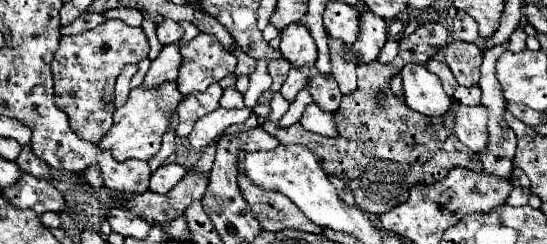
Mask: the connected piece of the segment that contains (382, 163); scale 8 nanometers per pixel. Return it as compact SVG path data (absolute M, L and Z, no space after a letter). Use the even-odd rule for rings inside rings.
M428 22L398 42L400 52L392 62L382 64L374 60L370 64L360 64L356 92L352 96L344 96L340 108L334 112L334 122L338 126L338 136L334 138L308 132L300 122L290 128L280 128L278 124L266 120L262 128L284 146L300 144L310 148L324 172L344 180L344 184L352 190L356 206L376 216L388 212L396 204L402 204L414 184L442 182L452 168L482 170L482 164L474 160L474 152L470 152L470 148L446 130L444 116L422 116L406 108L406 104L390 92L390 80L404 64L426 64L440 48L446 46L446 38L448 34L442 24ZM380 92L384 92L382 106L378 104Z

